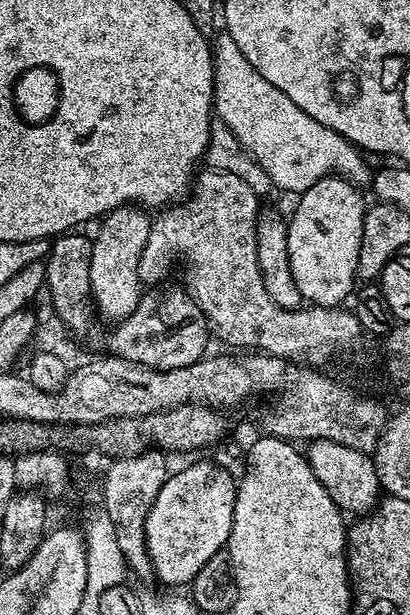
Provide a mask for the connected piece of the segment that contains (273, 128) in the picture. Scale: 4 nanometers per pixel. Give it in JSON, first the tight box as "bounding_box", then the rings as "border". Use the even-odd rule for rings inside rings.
{"bounding_box":[212,36,366,196],"border":[[[228,36],[212,46],[214,56],[214,109],[217,121],[224,123],[240,145],[268,172],[271,183],[293,196],[302,195],[316,180],[337,176],[361,183],[366,174],[363,151],[347,138],[324,128],[308,112],[300,112],[276,84],[268,84],[236,48],[236,40]]]}

